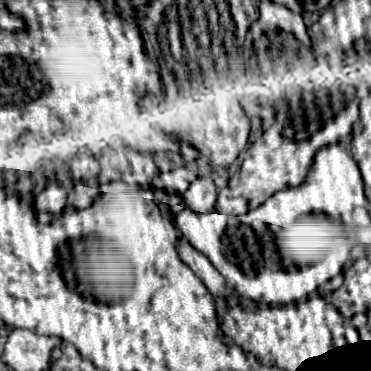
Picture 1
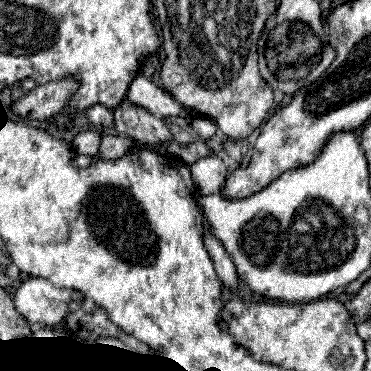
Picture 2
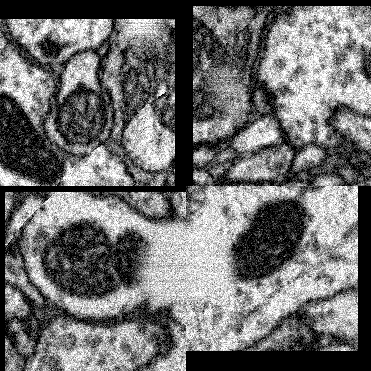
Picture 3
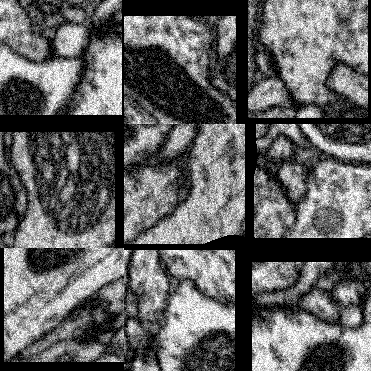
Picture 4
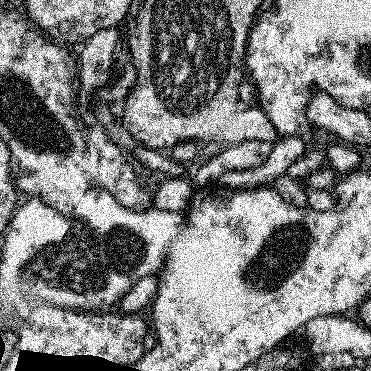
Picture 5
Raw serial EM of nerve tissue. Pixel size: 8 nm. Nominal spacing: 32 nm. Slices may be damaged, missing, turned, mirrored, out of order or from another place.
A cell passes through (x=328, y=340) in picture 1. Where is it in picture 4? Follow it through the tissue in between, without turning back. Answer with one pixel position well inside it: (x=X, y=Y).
(x=347, y=200)

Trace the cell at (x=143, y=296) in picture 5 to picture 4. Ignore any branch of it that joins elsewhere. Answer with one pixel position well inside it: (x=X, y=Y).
(x=177, y=143)

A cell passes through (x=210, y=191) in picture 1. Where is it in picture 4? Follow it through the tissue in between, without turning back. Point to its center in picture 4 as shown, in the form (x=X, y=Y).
(x=72, y=39)

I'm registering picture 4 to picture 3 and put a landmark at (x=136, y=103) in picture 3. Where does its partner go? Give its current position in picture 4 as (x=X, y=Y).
(x=50, y=175)

